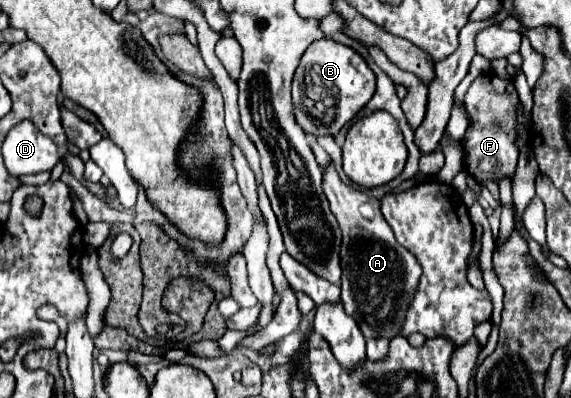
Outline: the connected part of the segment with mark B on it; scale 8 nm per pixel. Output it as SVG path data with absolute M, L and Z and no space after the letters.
M323 38L301 58L301 64L293 78L293 104L295 118L307 134L335 136L343 124L347 124L375 94L375 74L367 66L361 54L353 48L339 44L331 38Z

